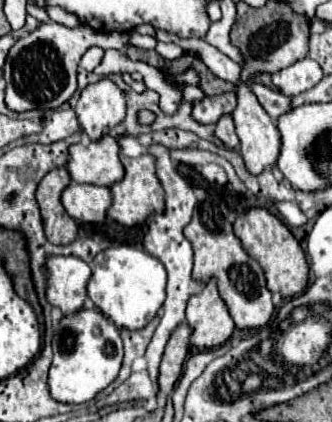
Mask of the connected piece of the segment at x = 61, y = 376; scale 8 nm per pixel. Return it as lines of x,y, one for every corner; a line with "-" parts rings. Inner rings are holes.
79,309
73,315
65,315
53,333
53,363
49,369
49,391
55,401
61,403
85,403
103,391
119,373
123,359
123,341
115,323
97,309

